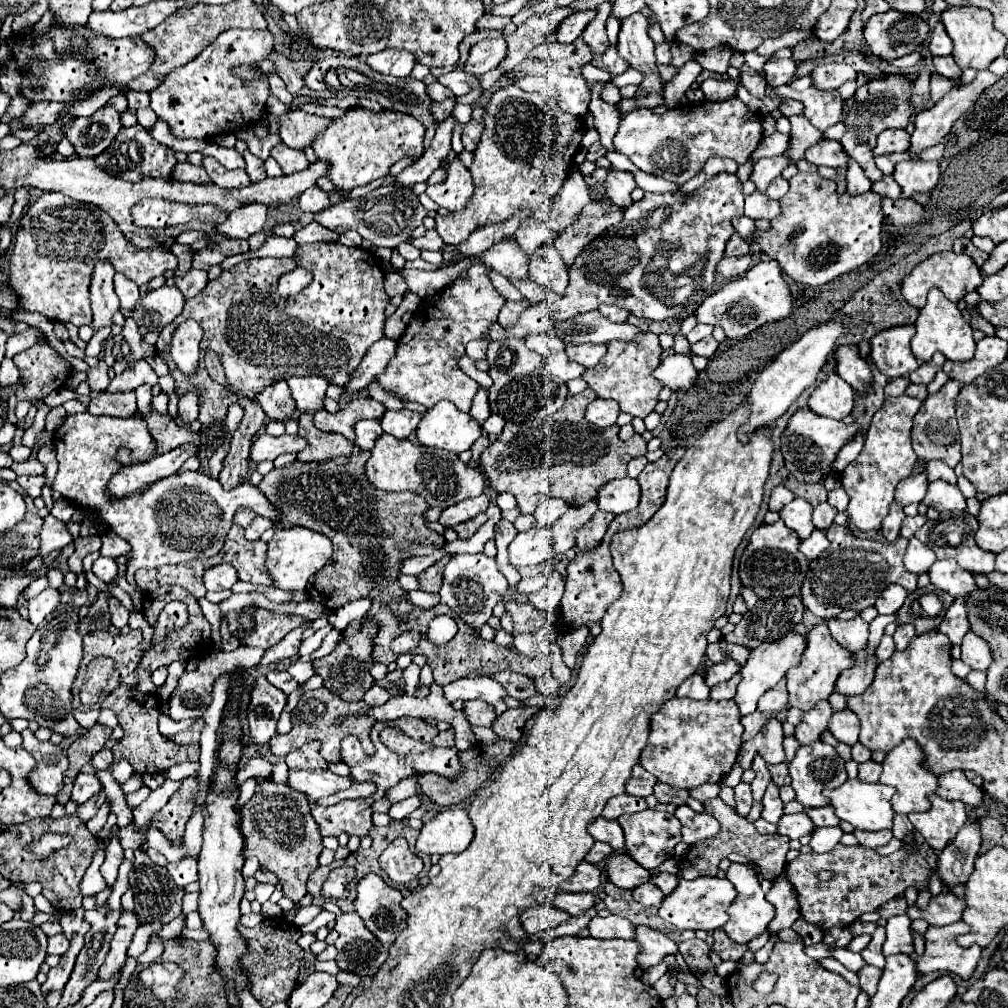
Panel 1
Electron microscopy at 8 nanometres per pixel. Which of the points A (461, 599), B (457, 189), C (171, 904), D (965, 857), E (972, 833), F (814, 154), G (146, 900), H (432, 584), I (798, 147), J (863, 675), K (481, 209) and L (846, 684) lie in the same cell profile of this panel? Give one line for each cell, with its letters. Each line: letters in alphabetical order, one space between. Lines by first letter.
A
B
C G
D E
F
H
I
J L
K

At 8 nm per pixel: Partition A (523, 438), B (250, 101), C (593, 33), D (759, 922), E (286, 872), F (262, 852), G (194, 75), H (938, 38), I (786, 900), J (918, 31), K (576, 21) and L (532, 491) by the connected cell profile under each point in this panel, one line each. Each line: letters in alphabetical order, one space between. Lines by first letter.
A L
B G
C
D
E F
H
I
J
K

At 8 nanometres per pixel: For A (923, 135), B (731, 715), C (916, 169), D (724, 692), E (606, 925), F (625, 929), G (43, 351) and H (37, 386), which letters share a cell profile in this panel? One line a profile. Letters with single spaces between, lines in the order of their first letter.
A
B
C
D
E F
G H

